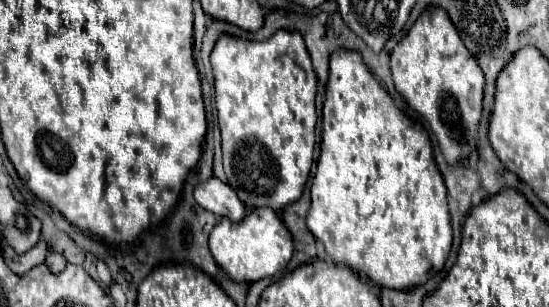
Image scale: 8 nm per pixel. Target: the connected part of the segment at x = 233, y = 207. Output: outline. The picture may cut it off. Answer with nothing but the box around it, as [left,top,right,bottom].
[193,177,245,221]

